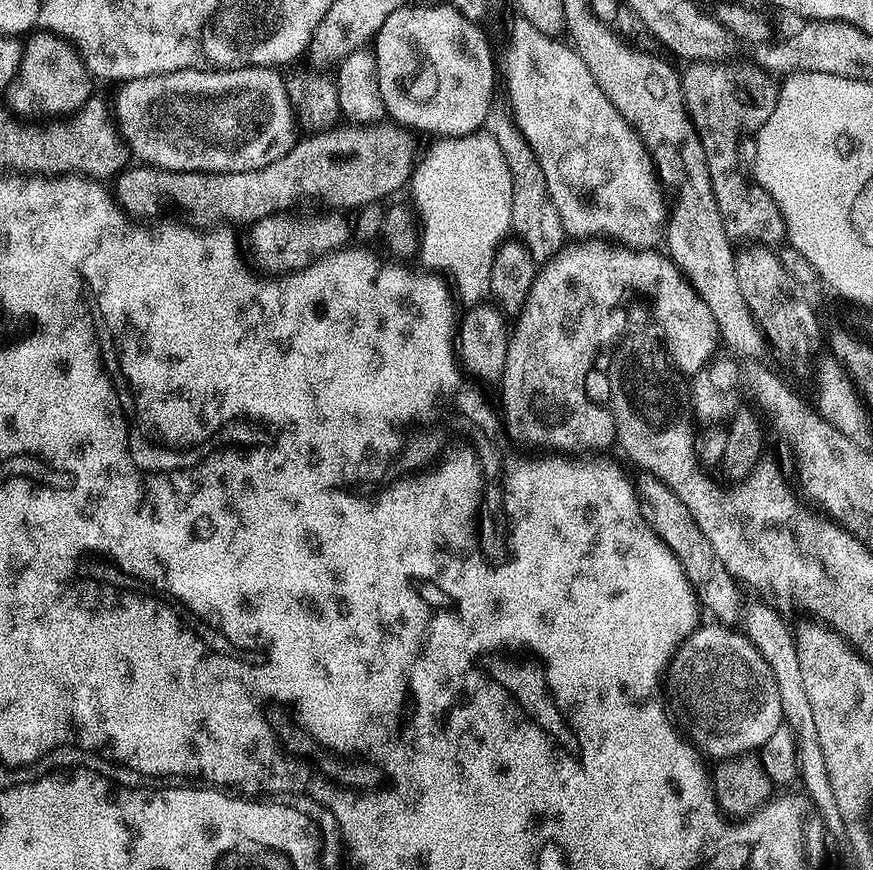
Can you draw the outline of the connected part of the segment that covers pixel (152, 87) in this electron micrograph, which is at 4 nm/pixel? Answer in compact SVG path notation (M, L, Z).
M269 66L266 68L214 68L205 70L203 68L187 68L186 70L178 70L177 72L167 72L166 74L158 74L157 76L147 76L146 78L138 78L137 80L125 80L119 85L120 88L116 92L116 112L114 108L114 123L116 125L117 133L121 140L127 145L129 153L133 157L136 156L141 165L150 168L161 168L167 172L245 172L246 170L262 170L262 166L270 166L270 162L278 162L278 158L282 158L282 154L286 154L292 148L293 144L298 139L298 129L292 114L292 103L288 97L288 86L285 77L279 76L275 67Z

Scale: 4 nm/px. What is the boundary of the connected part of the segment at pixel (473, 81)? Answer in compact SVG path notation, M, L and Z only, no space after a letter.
M441 2L438 6L419 3L413 8L405 6L386 18L382 30L374 37L374 55L384 111L391 123L416 134L429 132L432 138L468 136L487 125L488 112L494 107L492 91L498 88L498 64L494 59L494 48L492 52L487 38L476 36L480 27L479 23L468 20L448 2Z

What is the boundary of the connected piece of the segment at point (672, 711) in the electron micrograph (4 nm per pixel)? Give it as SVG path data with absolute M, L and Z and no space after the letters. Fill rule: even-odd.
M719 622L705 623L691 632L671 654L662 677L662 696L669 717L689 744L701 754L716 756L717 761L752 754L785 723L779 690L768 664L743 631Z

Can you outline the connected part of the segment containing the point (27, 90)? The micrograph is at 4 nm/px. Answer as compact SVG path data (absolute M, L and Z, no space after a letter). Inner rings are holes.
M43 30L37 31L32 38L32 41L27 41L24 63L20 65L20 75L16 77L7 93L7 96L9 95L7 103L17 117L71 117L79 112L93 95L94 77L68 41Z

